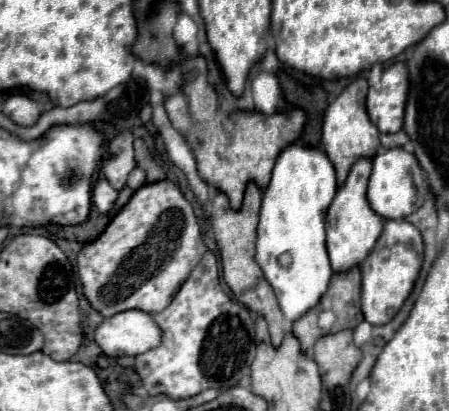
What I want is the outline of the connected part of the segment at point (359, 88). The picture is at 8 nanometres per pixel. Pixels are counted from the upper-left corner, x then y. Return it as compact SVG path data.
M358 77L348 87L344 87L342 93L324 111L321 145L336 167L338 185L346 181L346 175L358 157L376 155L376 147L380 145L378 141L380 131L378 127L374 127L374 123L370 123L370 117L366 115L366 91L368 91L368 81L364 77Z

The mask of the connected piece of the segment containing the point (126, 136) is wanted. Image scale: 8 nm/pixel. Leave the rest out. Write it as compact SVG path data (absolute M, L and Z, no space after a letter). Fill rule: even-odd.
M124 131L118 133L112 141L110 141L110 157L104 161L104 177L110 181L110 185L114 189L122 189L126 185L126 179L130 175L130 171L136 167L134 161L134 149L132 149L132 133Z

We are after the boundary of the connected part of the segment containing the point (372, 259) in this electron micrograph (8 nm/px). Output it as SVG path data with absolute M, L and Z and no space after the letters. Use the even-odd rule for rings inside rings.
M394 219L384 223L384 231L376 241L372 253L360 265L362 269L362 313L372 325L388 323L410 295L414 281L420 273L424 259L424 245L420 231L406 219Z

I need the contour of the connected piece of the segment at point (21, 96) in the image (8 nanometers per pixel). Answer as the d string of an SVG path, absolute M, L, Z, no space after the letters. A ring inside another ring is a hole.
M15 93L12 97L8 97L2 105L2 113L6 117L10 117L16 125L22 125L22 127L32 127L40 115L42 115L42 109L37 101L33 100L25 93Z

